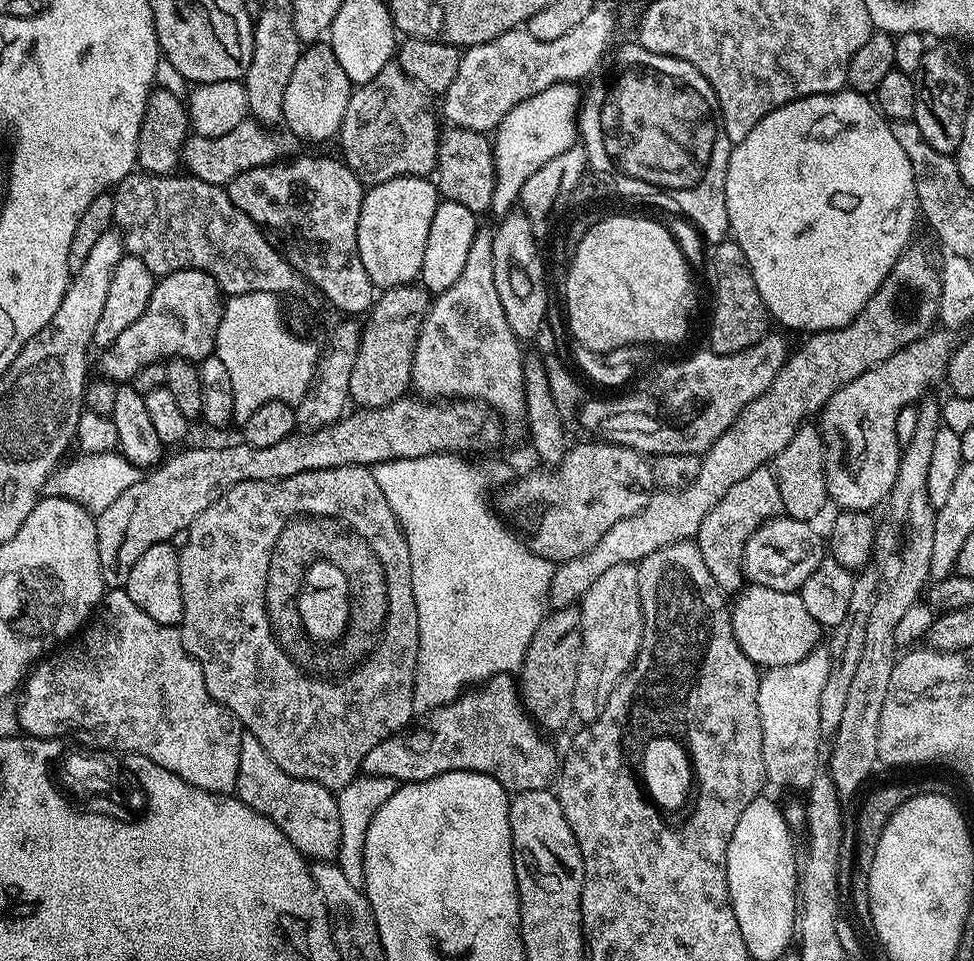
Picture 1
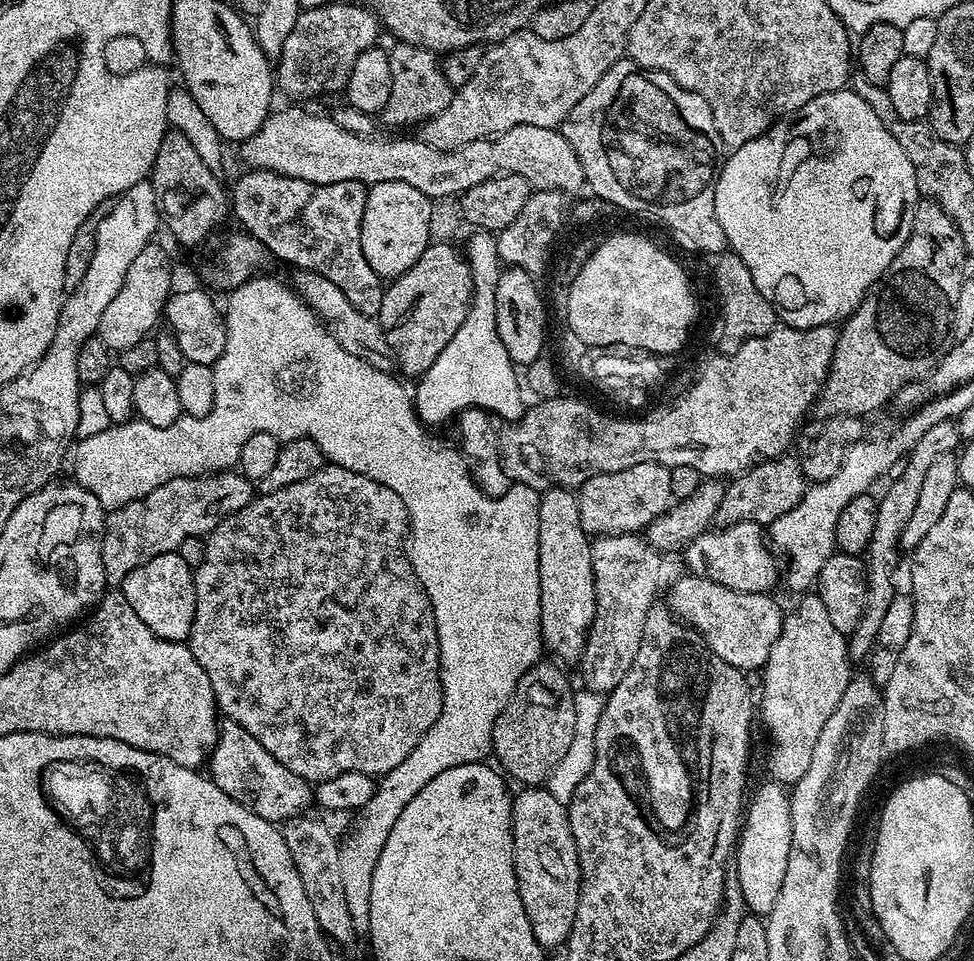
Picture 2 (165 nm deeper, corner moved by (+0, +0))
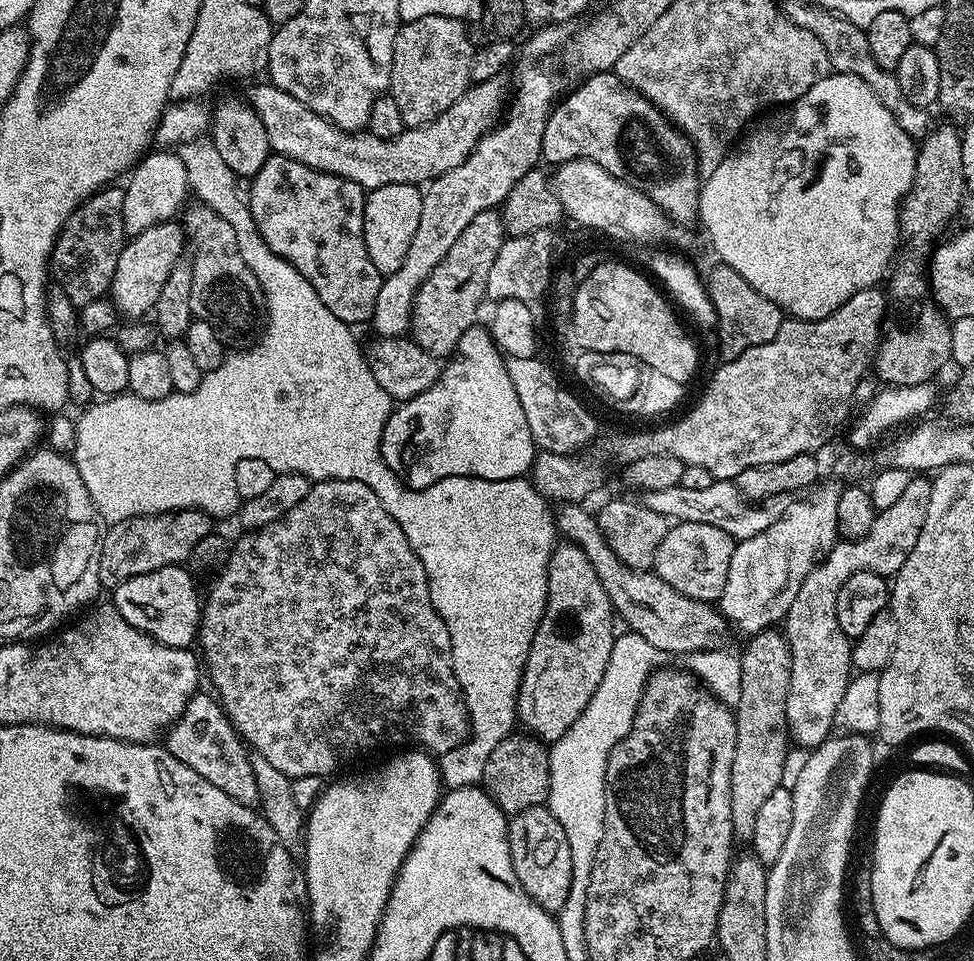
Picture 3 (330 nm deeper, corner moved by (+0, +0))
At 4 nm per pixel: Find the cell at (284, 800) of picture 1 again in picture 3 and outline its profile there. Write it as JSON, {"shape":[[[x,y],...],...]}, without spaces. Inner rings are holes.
{"shape":[[[200,690],[190,698],[186,710],[166,733],[166,747],[170,754],[174,754],[174,758],[178,758],[178,762],[190,766],[190,770],[206,778],[210,786],[218,786],[222,794],[230,794],[234,802],[259,805],[260,791],[258,782],[254,780],[252,756],[215,695],[207,696],[204,690]]]}

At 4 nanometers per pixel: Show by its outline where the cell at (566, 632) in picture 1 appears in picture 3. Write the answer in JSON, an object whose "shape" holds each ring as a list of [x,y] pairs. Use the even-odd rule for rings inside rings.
{"shape":[[[531,734],[508,736],[491,745],[484,761],[486,790],[505,814],[515,814],[547,805],[552,762],[545,741]]]}

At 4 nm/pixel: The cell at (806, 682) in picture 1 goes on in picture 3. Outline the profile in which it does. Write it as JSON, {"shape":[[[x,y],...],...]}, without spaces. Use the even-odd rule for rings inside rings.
{"shape":[[[913,475],[903,495],[878,512],[868,533],[857,540],[840,540],[832,547],[828,557],[806,574],[806,582],[802,582],[798,598],[794,598],[783,618],[782,631],[788,639],[792,659],[790,694],[786,698],[787,729],[791,739],[795,743],[797,740],[804,750],[820,747],[833,735],[836,728],[834,714],[838,714],[842,694],[846,694],[846,686],[854,675],[853,641],[842,634],[842,626],[838,626],[836,621],[838,590],[842,590],[842,582],[846,582],[850,574],[873,572],[885,578],[895,577],[906,558],[910,558],[910,550],[914,550],[918,543],[918,534],[922,534],[931,489],[932,481],[927,475]]]}

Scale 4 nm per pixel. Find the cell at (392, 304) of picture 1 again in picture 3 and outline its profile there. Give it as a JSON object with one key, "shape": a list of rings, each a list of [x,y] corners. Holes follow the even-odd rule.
{"shape":[[[496,208],[482,210],[482,214],[476,215],[470,226],[458,234],[458,242],[450,246],[450,254],[442,258],[412,303],[410,336],[422,350],[437,358],[448,358],[455,353],[462,334],[477,323],[480,303],[485,303],[488,294],[490,266],[494,266],[494,258],[498,258],[505,239],[504,217]]]}

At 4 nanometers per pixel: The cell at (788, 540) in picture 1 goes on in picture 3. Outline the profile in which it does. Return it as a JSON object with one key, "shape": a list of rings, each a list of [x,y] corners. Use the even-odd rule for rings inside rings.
{"shape":[[[682,520],[673,523],[669,527],[666,538],[662,538],[652,568],[656,575],[662,578],[662,582],[678,590],[680,594],[686,594],[686,598],[716,602],[726,590],[726,574],[730,570],[730,558],[734,554],[736,545],[737,541],[733,540],[730,534],[726,534],[726,530],[718,530],[718,526],[706,526],[704,522]]]}

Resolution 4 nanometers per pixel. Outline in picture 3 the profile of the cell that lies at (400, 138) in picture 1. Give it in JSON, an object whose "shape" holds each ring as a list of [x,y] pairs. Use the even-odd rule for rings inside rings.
{"shape":[[[427,16],[417,20],[401,23],[392,55],[392,69],[388,87],[394,102],[398,102],[398,110],[402,113],[402,122],[410,128],[421,128],[426,122],[434,122],[438,114],[450,110],[458,98],[464,96],[464,91],[472,84],[470,68],[474,55],[474,43],[468,37],[465,21],[458,16]]]}

